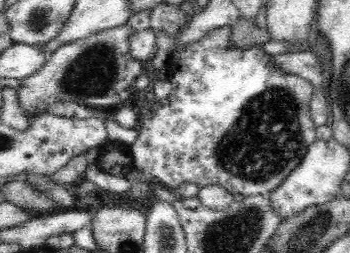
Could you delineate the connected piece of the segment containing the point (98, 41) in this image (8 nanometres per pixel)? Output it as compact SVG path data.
M126 22L97 35L74 39L61 45L50 55L49 62L37 73L23 79L17 89L20 106L29 120L43 115L47 112L46 106L60 100L75 101L91 108L113 109L117 103L129 99L136 77L146 67L131 56L131 35L132 29Z

